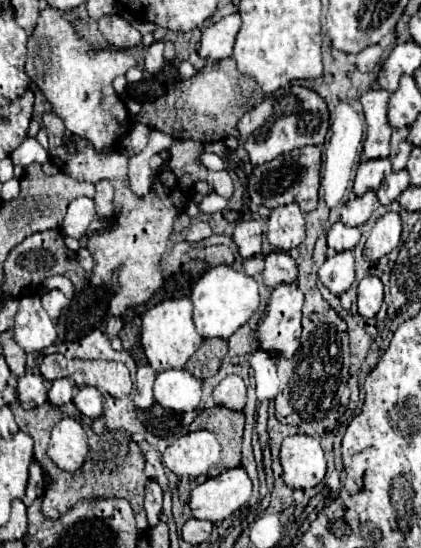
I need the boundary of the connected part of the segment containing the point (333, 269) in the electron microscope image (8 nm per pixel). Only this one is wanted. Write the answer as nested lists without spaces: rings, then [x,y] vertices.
[[[350,250],[326,258],[320,266],[320,282],[334,294],[344,294],[354,284],[354,256]]]

